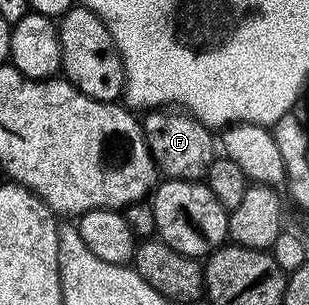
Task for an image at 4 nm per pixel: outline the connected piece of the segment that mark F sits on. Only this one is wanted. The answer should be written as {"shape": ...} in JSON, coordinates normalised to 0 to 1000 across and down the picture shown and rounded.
{"shape":[[[498,357],[469,374],[463,416],[495,521],[540,584],[650,597],[676,577],[706,475],[667,407],[583,357]]]}

